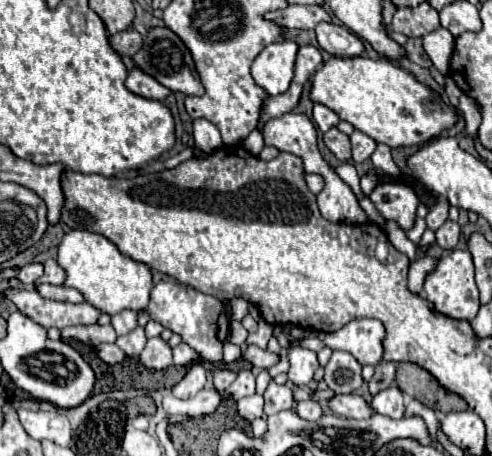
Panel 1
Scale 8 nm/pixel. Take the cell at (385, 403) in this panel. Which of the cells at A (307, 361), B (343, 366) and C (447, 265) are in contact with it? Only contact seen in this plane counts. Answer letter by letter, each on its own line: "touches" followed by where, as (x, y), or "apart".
A: apart
B: apart
C: apart

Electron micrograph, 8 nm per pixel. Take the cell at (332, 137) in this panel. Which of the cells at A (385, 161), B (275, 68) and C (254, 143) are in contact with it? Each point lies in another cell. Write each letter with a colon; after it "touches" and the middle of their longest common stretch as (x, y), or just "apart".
A: apart
B: apart
C: apart

